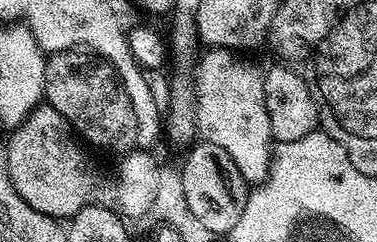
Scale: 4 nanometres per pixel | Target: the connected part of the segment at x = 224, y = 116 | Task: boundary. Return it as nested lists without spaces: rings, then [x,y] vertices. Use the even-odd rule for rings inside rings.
[[[208,48],[194,68],[197,135],[207,144],[220,146],[235,160],[244,180],[261,183],[271,163],[269,115],[265,108],[265,69],[229,48]]]

